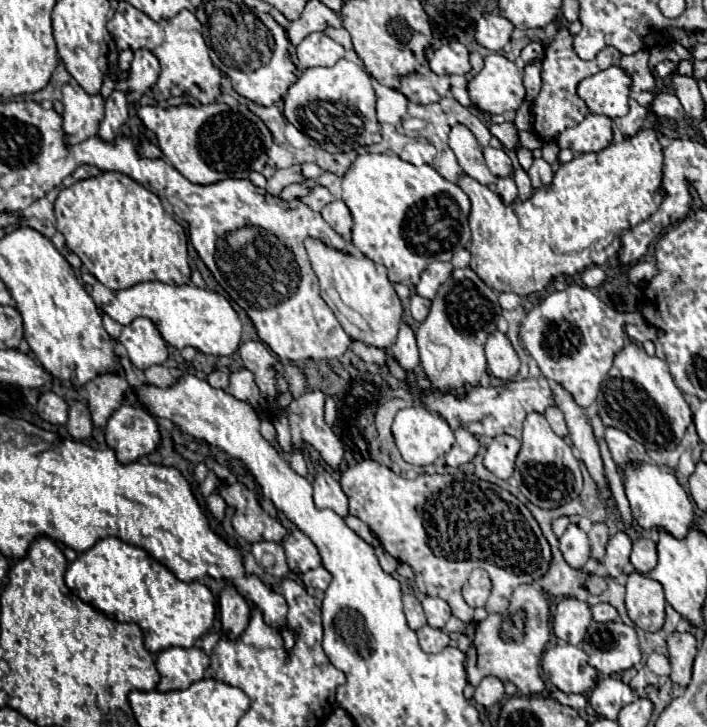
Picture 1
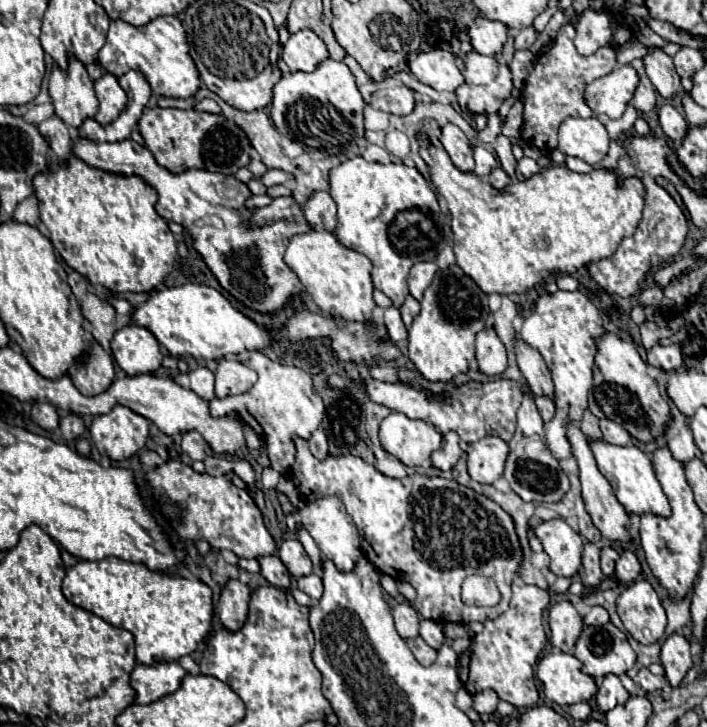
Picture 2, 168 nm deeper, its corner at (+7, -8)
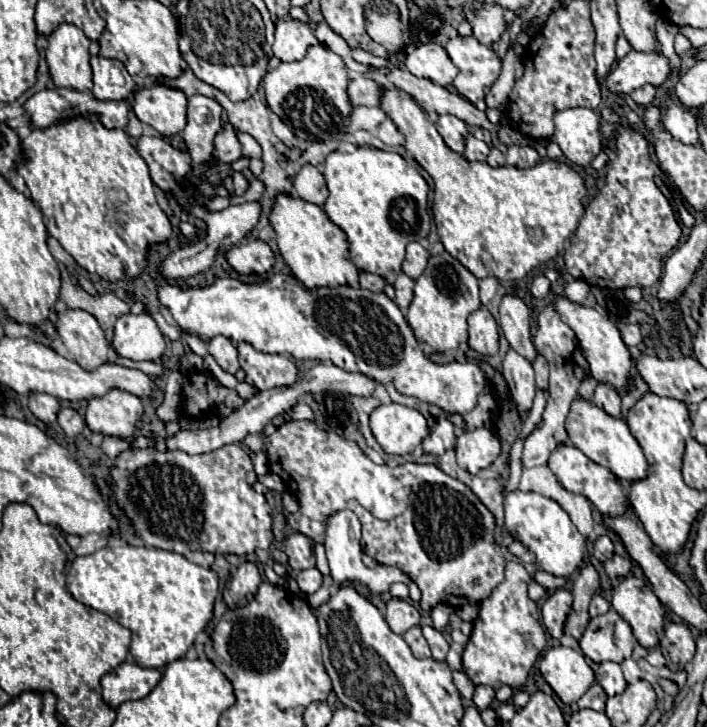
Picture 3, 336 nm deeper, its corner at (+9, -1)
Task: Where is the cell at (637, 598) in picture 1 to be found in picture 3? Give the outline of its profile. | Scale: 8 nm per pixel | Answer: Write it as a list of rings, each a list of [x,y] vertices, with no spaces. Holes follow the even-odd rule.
[[[634,575],[624,577],[614,589],[612,607],[632,627],[642,647],[658,645],[658,637],[664,629],[664,607],[646,581]]]

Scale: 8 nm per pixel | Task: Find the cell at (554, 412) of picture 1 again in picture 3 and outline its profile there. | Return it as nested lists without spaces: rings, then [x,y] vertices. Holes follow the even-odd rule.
[[[542,355],[536,357],[534,361],[534,371],[536,371],[536,387],[538,389],[548,389],[548,363]]]

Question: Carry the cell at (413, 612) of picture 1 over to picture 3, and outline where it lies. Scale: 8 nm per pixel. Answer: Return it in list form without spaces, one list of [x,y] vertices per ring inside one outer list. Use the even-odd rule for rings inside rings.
[[[390,599],[386,605],[386,621],[390,625],[390,629],[398,635],[406,633],[408,629],[420,625],[420,613],[416,609],[414,603],[406,601],[406,599]]]

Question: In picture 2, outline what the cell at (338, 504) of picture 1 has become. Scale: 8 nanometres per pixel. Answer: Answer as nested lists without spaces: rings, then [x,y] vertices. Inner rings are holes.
[[[322,498],[316,500],[314,504],[306,504],[298,514],[291,514],[286,517],[286,524],[289,530],[294,530],[296,522],[302,522],[304,528],[310,532],[310,536],[316,540],[318,548],[322,550],[322,556],[330,562],[334,562],[334,566],[340,572],[350,572],[356,562],[360,560],[360,534],[350,518],[350,514],[346,512],[342,500],[338,498]]]

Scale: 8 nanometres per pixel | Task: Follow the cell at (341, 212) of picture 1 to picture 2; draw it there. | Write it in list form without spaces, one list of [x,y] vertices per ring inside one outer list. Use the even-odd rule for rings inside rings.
[[[324,190],[312,192],[308,202],[302,206],[302,210],[304,210],[304,216],[312,228],[326,228],[328,232],[334,232],[336,204],[328,192],[324,192]]]

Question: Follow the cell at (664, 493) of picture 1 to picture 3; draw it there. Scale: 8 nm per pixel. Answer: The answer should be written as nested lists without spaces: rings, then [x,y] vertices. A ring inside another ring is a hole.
[[[576,399],[570,407],[568,419],[566,419],[566,431],[570,441],[594,463],[604,465],[606,469],[610,469],[620,481],[640,481],[644,477],[648,477],[648,461],[638,445],[638,441],[632,437],[628,425],[624,423],[624,419],[614,419],[610,415],[606,415],[602,409],[598,409],[596,405],[584,401],[584,399]]]

